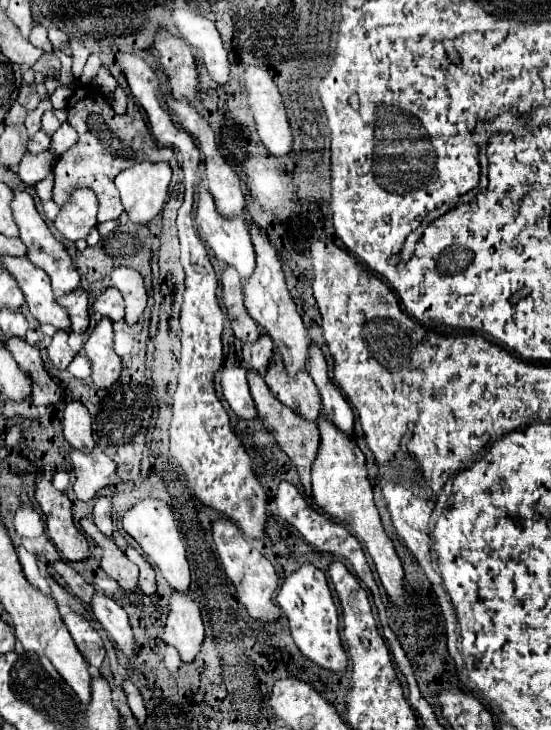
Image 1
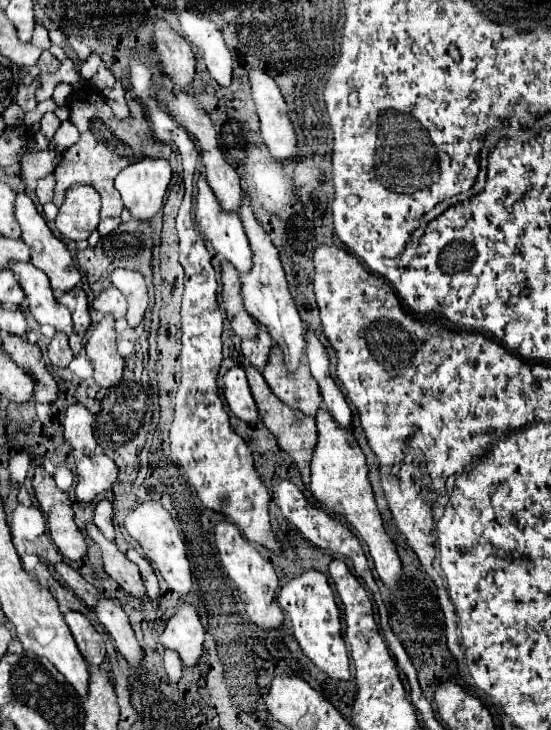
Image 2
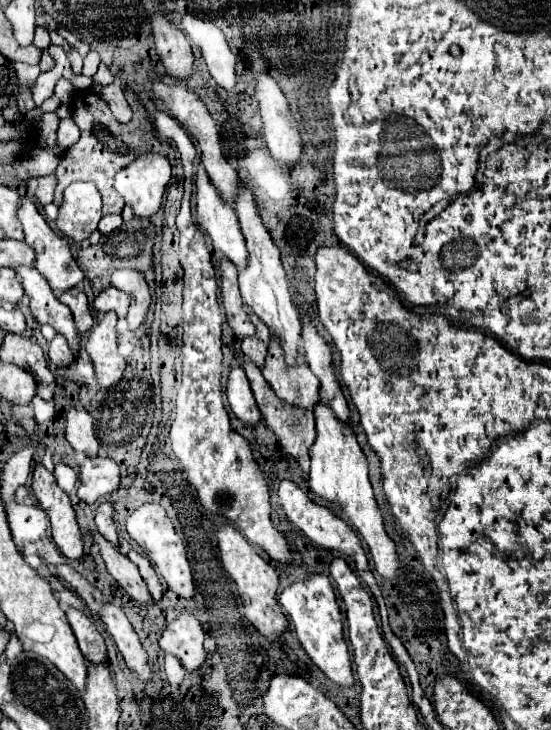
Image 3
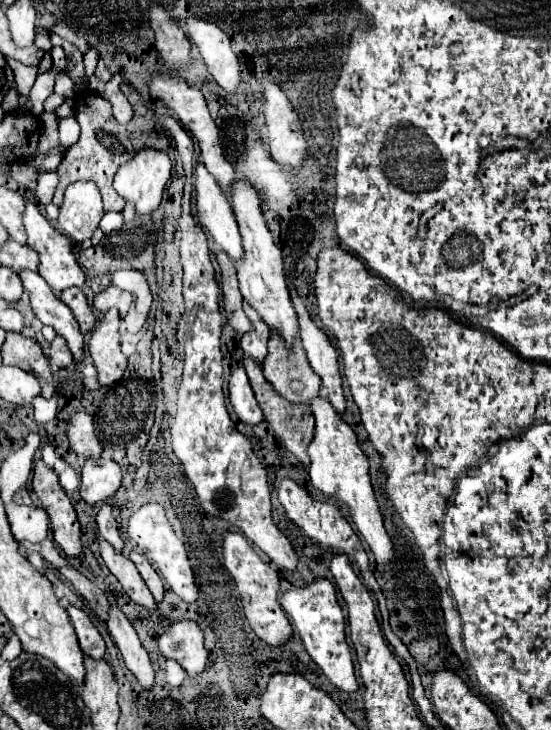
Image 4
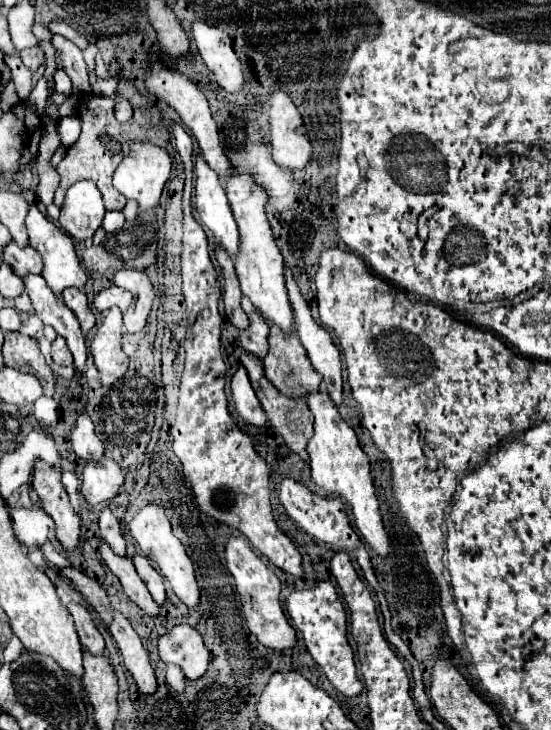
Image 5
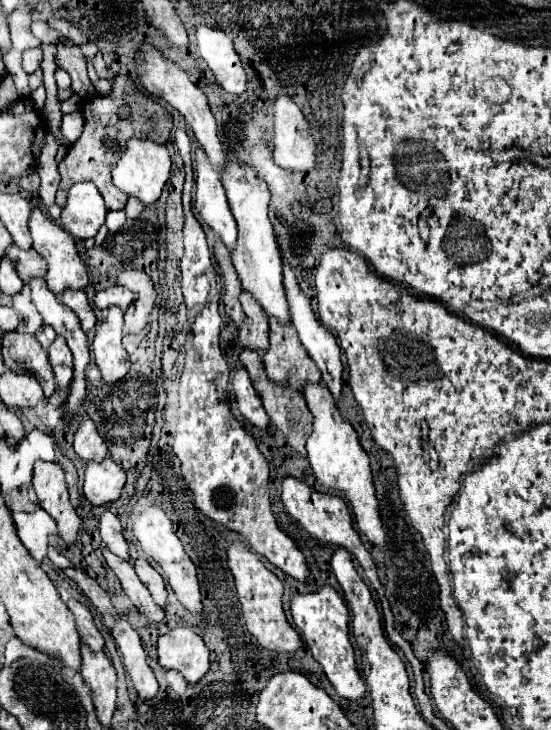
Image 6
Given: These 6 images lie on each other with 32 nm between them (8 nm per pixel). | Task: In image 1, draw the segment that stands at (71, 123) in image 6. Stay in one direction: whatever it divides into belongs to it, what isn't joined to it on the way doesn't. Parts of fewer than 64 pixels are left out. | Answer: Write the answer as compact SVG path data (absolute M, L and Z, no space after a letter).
M64 122L56 132L54 132L54 136L52 136L52 144L50 144L50 152L54 152L54 154L64 154L74 142L78 140L78 134L76 134L76 130L68 124L68 122Z

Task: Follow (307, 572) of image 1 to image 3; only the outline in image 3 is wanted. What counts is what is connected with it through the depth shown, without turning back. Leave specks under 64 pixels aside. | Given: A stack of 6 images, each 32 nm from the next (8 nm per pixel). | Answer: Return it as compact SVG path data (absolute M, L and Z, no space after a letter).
M314 574L308 580L294 582L288 586L280 598L280 606L284 608L284 614L294 624L294 630L298 634L300 644L304 646L306 654L312 658L312 662L338 686L342 688L354 688L354 676L352 676L352 662L350 652L344 640L344 626L342 626L342 612L336 602L334 588L324 574Z

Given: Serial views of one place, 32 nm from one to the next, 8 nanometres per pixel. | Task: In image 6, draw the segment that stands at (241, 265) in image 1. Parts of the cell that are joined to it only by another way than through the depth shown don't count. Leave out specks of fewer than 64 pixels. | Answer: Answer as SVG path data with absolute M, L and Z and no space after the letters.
M202 148L194 152L196 168L196 210L214 234L232 250L236 246L236 220L232 218L226 192L220 182L220 172L212 168Z

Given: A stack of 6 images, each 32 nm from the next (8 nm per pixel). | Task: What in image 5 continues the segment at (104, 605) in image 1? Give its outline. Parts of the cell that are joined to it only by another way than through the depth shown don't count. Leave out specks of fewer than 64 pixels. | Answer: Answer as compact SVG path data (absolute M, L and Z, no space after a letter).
M114 612L114 622L110 624L110 634L122 652L124 666L132 674L132 678L138 686L138 692L144 696L154 694L158 684L154 678L154 670L148 662L148 652L144 650L138 634L134 632L134 628L126 620L126 616L122 616L120 612Z

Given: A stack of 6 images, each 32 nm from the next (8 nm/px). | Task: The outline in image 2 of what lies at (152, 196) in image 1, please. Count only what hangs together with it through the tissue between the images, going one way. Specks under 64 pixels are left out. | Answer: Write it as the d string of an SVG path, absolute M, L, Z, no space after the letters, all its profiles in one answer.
M142 158L114 178L114 188L120 192L132 218L150 220L162 208L170 178L172 170L168 160Z

